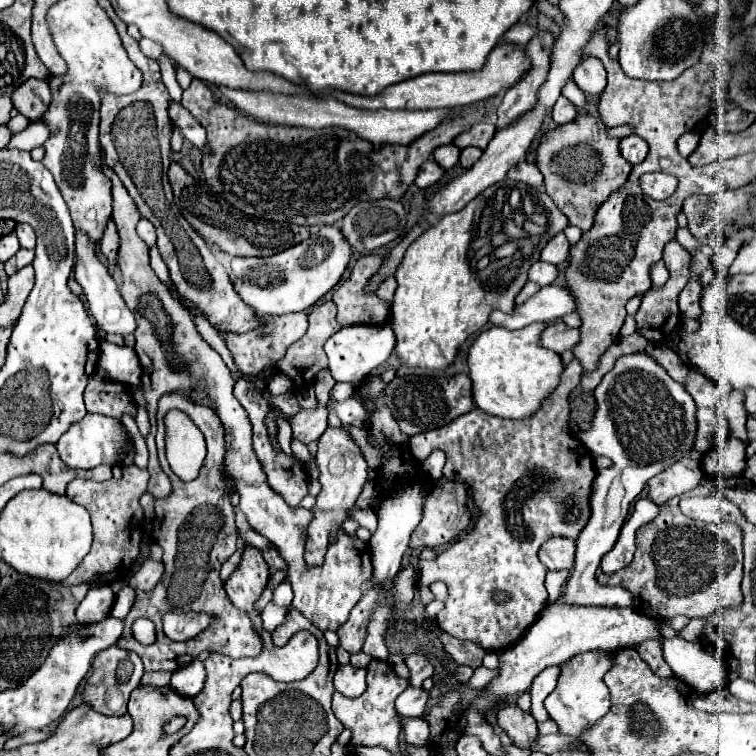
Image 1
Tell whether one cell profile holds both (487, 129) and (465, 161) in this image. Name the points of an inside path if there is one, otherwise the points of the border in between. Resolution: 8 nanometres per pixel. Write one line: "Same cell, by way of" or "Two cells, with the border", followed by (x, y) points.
Two cells, with the border (461, 150), (464, 150), (468, 147), (475, 147), (480, 148), (483, 151)

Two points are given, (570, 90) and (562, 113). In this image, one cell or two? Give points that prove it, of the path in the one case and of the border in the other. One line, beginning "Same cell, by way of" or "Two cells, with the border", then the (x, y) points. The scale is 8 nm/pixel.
Two cells, with the border (562, 95), (565, 96), (565, 98), (567, 98), (567, 100), (569, 100), (569, 102), (573, 104), (573, 106), (576, 106), (579, 112)

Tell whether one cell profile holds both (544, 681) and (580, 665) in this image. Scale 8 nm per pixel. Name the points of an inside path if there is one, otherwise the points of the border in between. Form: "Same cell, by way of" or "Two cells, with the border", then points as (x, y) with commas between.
Two cells, with the border (550, 719), (549, 713), (544, 707), (544, 701), (556, 688), (557, 680), (560, 676), (560, 665)

